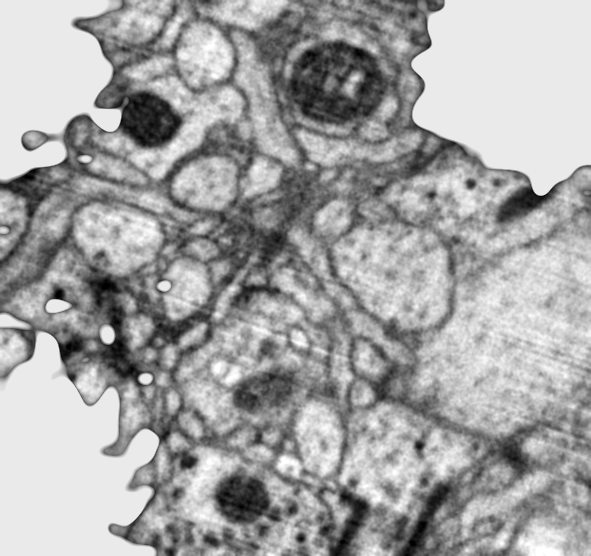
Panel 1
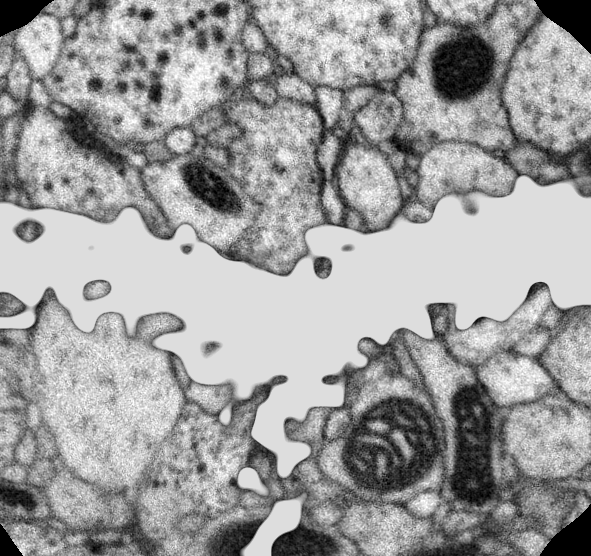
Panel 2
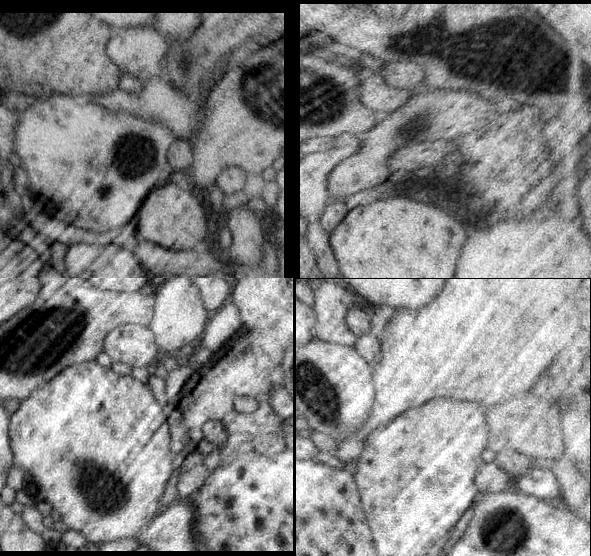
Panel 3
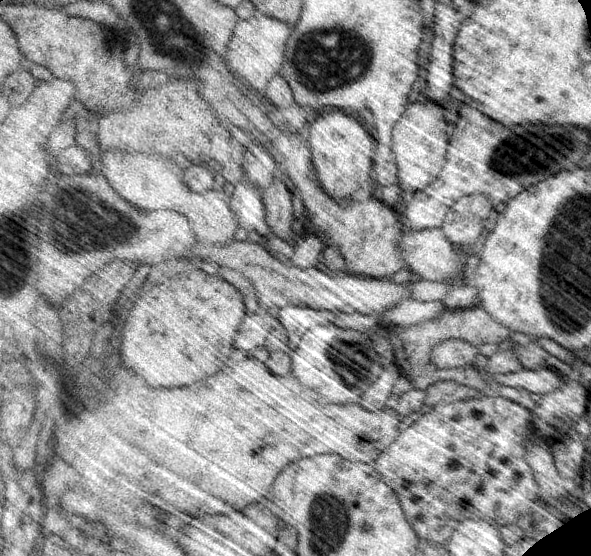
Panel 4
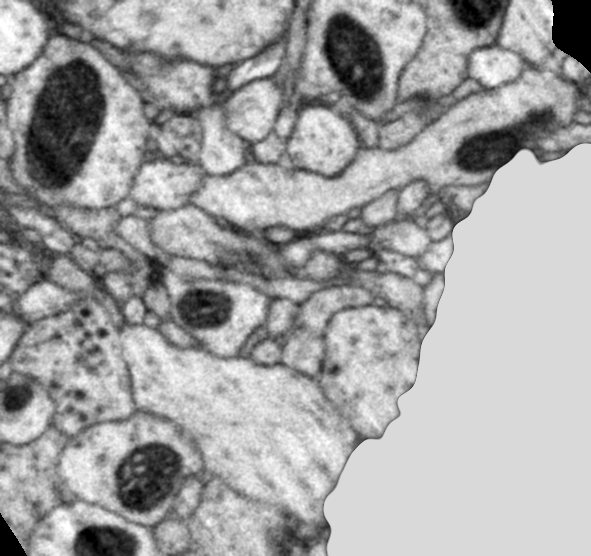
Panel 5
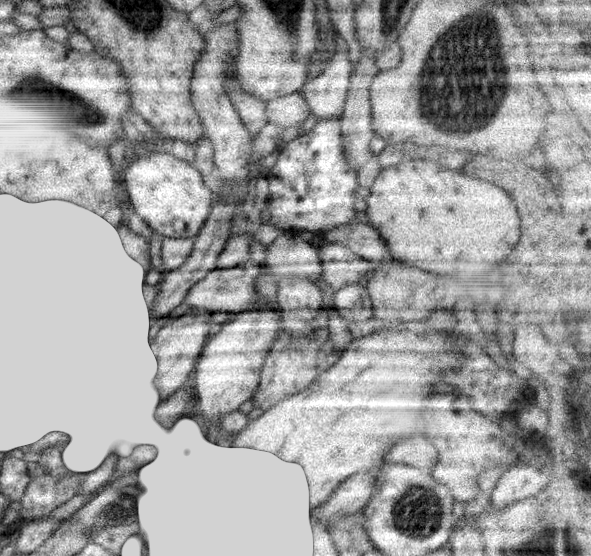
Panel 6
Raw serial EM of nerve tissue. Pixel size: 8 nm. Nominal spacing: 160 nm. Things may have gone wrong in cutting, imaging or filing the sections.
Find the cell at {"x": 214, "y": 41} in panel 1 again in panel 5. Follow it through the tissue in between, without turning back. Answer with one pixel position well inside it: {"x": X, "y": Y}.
{"x": 492, "y": 66}

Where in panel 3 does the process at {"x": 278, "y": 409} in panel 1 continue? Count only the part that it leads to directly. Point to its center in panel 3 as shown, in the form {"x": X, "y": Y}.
{"x": 273, "y": 314}

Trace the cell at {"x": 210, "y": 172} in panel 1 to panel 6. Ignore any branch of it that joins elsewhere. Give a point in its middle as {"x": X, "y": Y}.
{"x": 168, "y": 196}

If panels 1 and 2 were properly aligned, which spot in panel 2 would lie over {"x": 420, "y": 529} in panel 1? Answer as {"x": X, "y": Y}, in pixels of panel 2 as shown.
{"x": 31, "y": 190}

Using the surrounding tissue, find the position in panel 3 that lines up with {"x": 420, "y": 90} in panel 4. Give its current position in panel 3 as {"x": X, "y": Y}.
{"x": 72, "y": 242}

